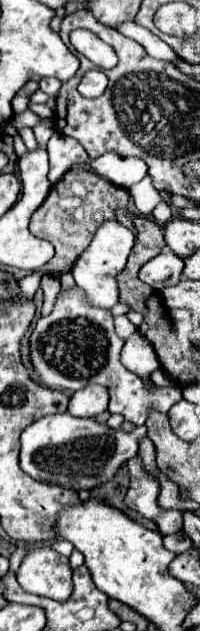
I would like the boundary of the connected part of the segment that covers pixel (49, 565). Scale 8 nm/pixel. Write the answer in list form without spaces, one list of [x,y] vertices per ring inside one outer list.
[[[36,548],[28,552],[28,556],[22,560],[22,566],[16,574],[16,580],[24,592],[46,596],[58,602],[66,602],[72,594],[72,570],[66,556],[60,556],[52,548]]]

